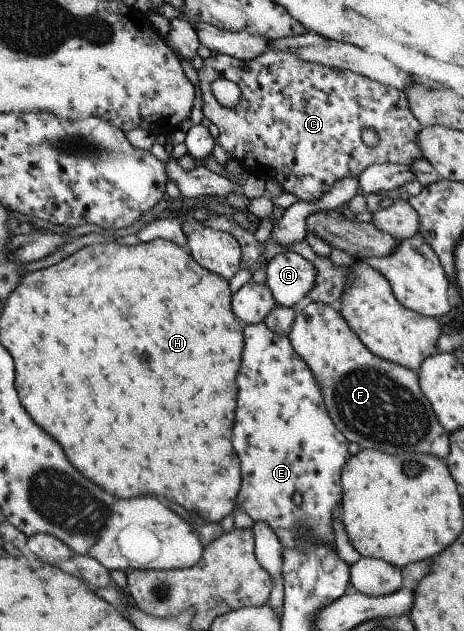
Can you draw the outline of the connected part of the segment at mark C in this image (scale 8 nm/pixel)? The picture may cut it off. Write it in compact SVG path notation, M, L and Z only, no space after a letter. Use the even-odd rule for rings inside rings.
M266 50L260 53L258 56L251 58L250 60L241 61L232 58L228 55L221 55L217 53L215 56L209 56L204 60L204 67L197 72L199 77L199 89L200 98L202 100L202 114L206 123L212 123L218 129L218 135L215 142L218 143L224 152L231 155L231 158L236 160L246 173L254 174L256 178L262 178L262 180L276 180L283 188L283 192L289 192L297 196L298 200L312 201L318 200L320 195L324 194L337 180L340 178L357 176L365 170L367 166L373 164L392 163L393 165L406 165L411 166L414 159L421 158L421 152L418 148L415 138L417 132L421 129L420 123L412 116L407 103L404 92L396 90L390 86L384 86L378 81L370 80L370 78L353 73L348 70L333 69L330 67L323 67L316 63L306 62L300 60L294 53L285 53L280 51ZM216 79L226 79L234 84L238 85L240 89L240 100L239 103L231 109L220 106L214 100L210 90L210 83ZM364 128L370 128L376 134L377 144L374 147L368 147L362 141L360 134Z

